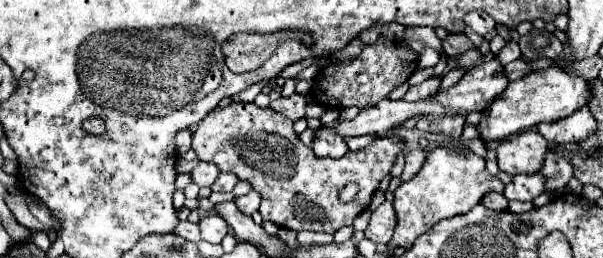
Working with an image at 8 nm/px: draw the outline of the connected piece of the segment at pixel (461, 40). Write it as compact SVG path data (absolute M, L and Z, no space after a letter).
M452 33L452 35L448 35L448 37L442 41L442 45L444 45L444 53L446 53L448 57L456 57L456 55L462 55L462 53L474 49L472 41L470 41L464 33Z

